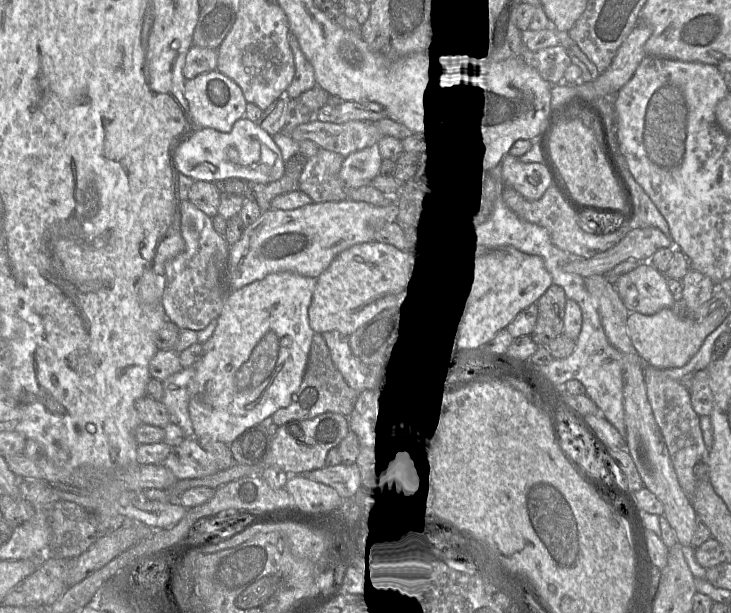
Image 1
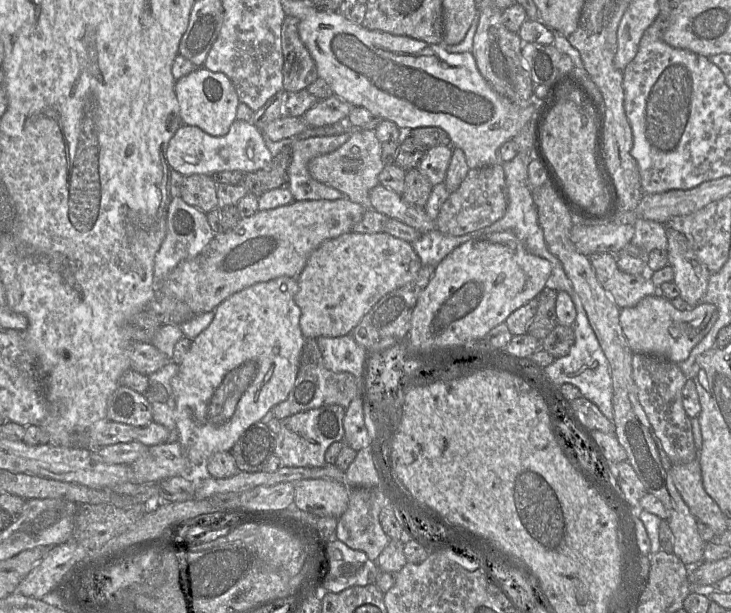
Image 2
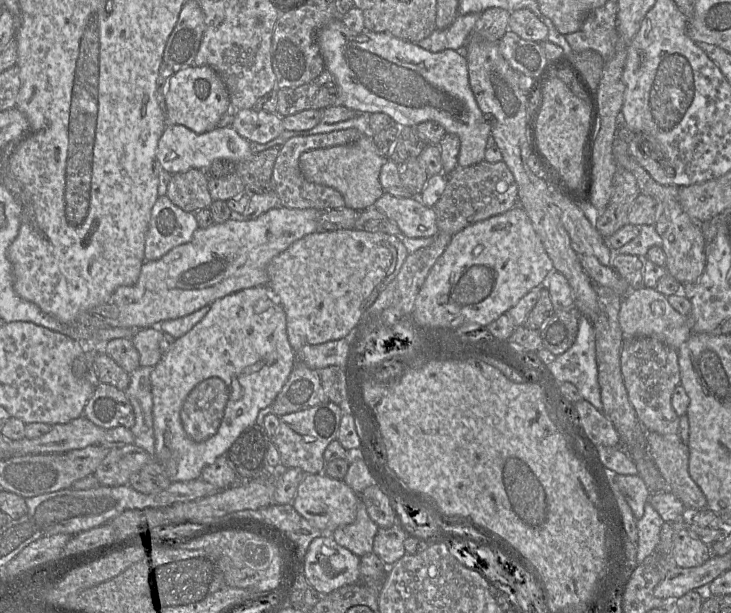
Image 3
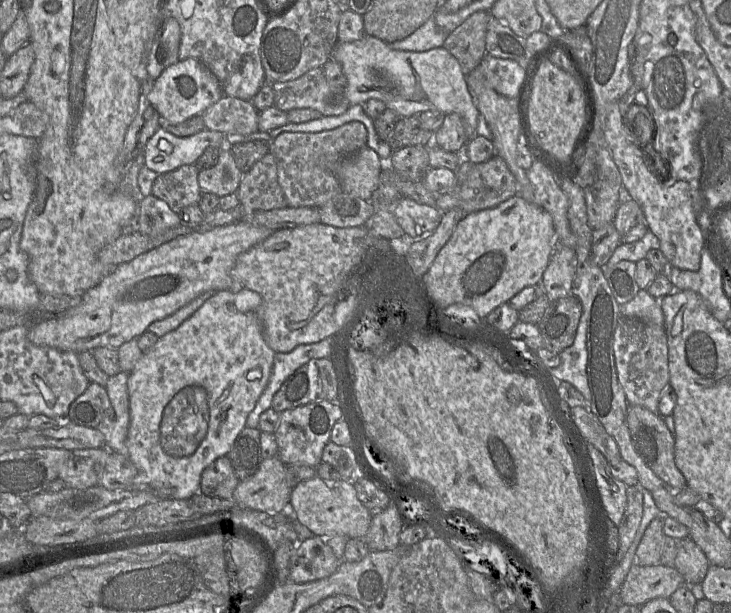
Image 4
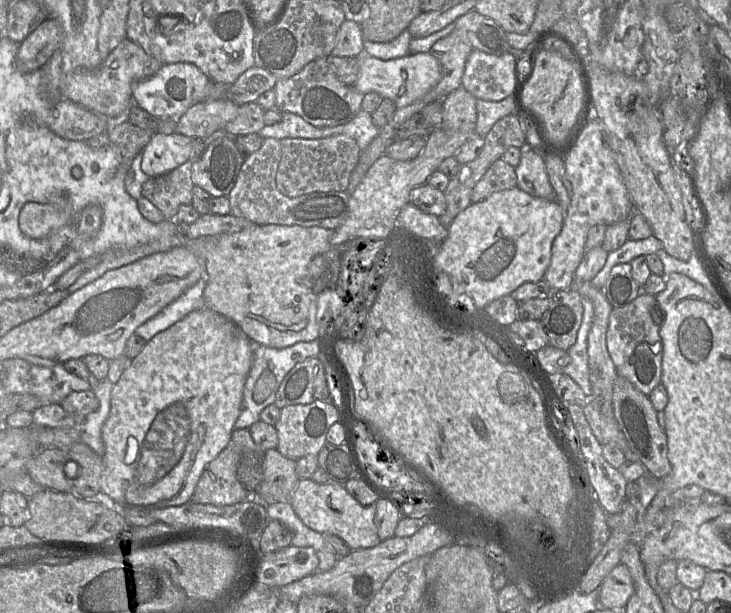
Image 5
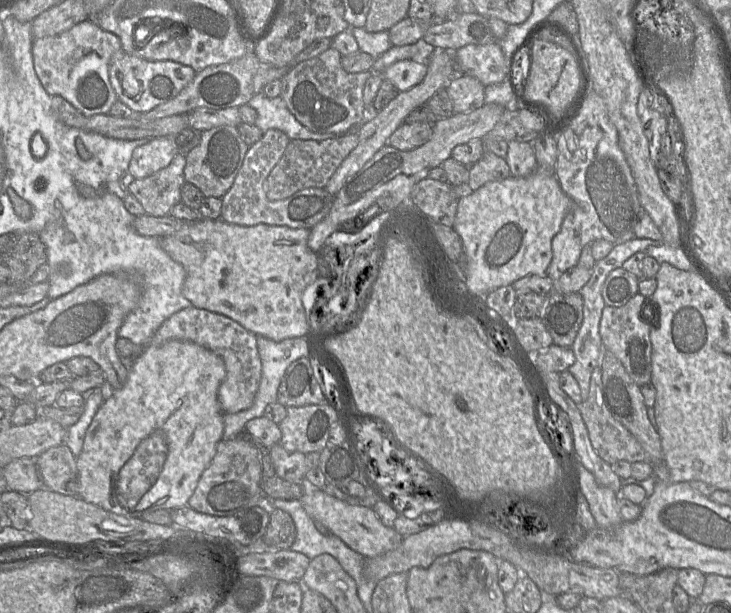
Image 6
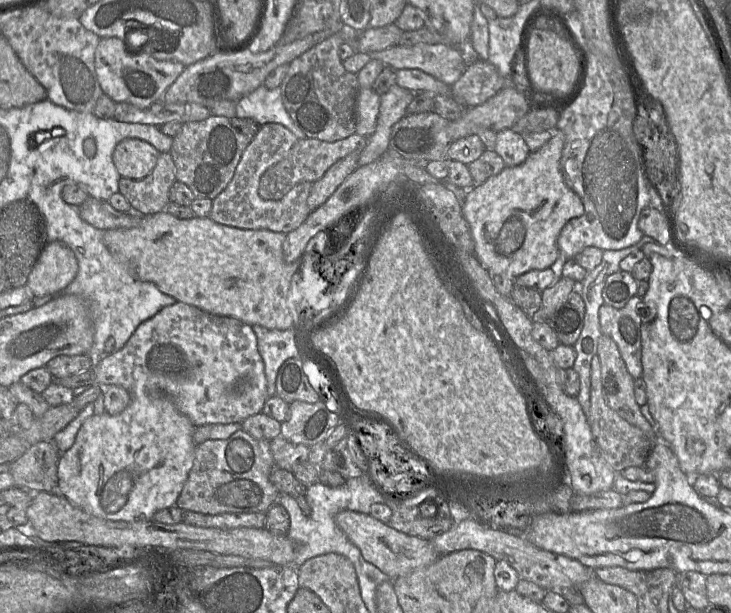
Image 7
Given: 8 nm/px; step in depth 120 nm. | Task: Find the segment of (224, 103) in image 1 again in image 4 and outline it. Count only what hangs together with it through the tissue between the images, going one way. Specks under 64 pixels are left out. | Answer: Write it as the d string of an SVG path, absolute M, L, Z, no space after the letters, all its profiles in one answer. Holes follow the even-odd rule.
M186 59L171 65L154 81L146 95L162 122L180 124L201 114L224 96L216 78L197 60Z

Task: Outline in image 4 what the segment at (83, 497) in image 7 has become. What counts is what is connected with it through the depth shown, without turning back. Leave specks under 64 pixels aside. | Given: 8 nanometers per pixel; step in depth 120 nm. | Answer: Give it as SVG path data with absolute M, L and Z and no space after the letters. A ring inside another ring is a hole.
M230 290L214 293L206 302L175 330L159 337L154 346L139 359L128 373L127 388L129 395L130 423L126 438L128 456L136 466L138 473L132 489L152 489L159 498L187 499L199 492L201 474L216 459L226 456L236 438L246 427L249 413L254 409L259 397L265 390L272 374L275 351L266 343L262 324L256 313L256 307L250 307L245 297Z

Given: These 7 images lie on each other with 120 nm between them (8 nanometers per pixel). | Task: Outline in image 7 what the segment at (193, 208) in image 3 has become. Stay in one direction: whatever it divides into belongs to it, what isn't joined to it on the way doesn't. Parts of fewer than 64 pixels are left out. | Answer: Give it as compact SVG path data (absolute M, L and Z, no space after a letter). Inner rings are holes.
M161 153L153 171L143 179L121 177L119 192L130 203L133 212L153 215L165 211L169 193L176 181L175 165L170 153Z

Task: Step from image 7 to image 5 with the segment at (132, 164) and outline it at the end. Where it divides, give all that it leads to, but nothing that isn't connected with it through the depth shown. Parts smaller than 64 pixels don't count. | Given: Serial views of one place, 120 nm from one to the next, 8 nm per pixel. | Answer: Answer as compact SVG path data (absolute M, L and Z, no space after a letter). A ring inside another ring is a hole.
M154 134L142 152L142 171L157 177L190 160L193 139L181 134Z

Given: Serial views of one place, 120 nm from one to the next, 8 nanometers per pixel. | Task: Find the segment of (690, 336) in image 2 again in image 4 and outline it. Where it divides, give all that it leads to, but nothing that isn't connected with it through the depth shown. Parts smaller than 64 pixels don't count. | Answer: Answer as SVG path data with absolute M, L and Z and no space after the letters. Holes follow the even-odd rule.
M640 289L631 301L620 305L620 313L622 316L636 318L645 323L664 326L660 299L654 298L645 289Z

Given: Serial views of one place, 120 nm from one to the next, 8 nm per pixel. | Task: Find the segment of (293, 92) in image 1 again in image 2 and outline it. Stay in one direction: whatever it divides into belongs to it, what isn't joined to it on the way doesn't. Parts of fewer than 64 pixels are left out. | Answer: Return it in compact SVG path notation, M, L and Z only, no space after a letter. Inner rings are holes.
M286 16L281 29L283 54L283 89L299 92L318 79L316 64L302 43L298 33L298 20Z

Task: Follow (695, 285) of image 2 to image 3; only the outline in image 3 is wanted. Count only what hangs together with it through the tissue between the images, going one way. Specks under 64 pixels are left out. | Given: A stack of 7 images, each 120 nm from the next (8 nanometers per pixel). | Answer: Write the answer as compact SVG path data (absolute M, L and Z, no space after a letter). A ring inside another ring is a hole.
M617 133L613 142L613 157L616 169L617 166L622 166L635 176L641 194L653 197L663 206L663 213L655 224L655 229L662 238L661 247L666 255L667 272L682 285L696 282L706 267L706 241L700 224L693 221L679 203L679 187L656 182L630 154L628 143L622 137L617 137Z

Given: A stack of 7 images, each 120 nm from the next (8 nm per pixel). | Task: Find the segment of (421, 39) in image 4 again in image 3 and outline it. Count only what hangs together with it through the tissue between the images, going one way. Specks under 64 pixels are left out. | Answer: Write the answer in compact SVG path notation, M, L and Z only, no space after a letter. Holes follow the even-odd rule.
M479 13L457 16L454 22L445 29L435 29L428 37L417 42L418 46L430 52L440 52L446 49L463 51L472 35Z

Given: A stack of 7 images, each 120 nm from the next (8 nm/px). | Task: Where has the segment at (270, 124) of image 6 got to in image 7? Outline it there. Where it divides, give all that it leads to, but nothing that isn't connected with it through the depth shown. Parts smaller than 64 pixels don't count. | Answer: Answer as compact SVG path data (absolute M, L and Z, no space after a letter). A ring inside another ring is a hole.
M264 85L236 102L236 117L247 118L259 126L268 123L281 124L297 139L309 139L290 118L281 98L281 89L268 89Z

